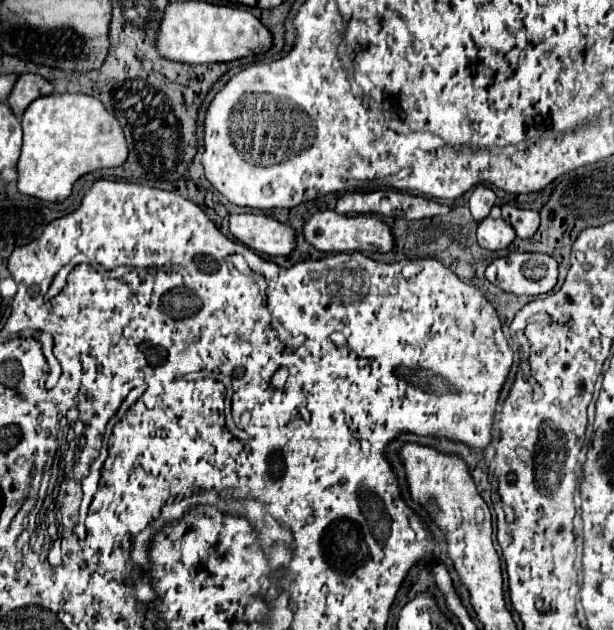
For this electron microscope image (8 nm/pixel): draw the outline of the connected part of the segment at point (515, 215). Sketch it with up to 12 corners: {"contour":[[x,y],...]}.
{"contour":[[503,205],[503,219],[517,237],[529,239],[539,227],[537,211]]}

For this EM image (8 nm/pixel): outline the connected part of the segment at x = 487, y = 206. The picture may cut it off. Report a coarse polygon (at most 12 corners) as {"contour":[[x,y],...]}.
{"contour":[[477,185],[469,197],[471,215],[481,221],[495,205],[495,193]]}

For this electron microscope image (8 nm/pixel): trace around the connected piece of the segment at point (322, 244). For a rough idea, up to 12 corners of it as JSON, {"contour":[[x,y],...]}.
{"contour":[[319,211],[303,237],[323,253],[391,251],[377,217]]}

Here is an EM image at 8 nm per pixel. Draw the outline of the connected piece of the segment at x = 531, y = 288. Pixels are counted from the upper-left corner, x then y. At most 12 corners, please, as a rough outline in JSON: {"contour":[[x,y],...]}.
{"contour":[[511,253],[485,269],[505,293],[543,295],[557,263],[543,253]]}

